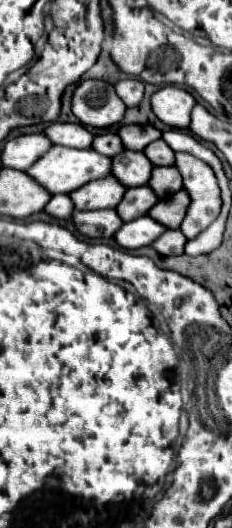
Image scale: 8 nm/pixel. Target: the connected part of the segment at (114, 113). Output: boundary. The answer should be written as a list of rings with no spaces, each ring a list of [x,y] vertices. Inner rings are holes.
[[[84,80],[72,94],[72,114],[94,128],[108,128],[122,122],[126,112],[124,102],[114,92],[114,86],[102,80]]]

